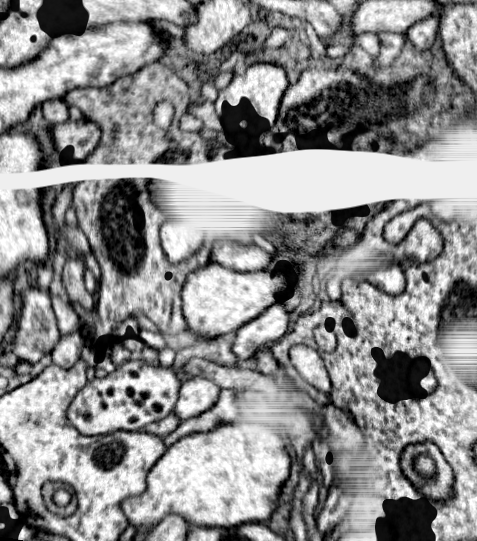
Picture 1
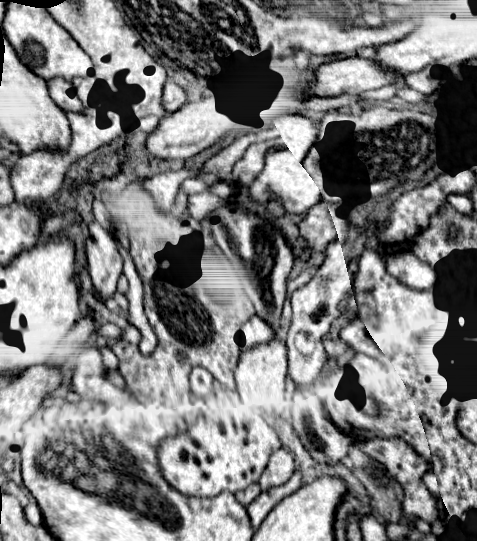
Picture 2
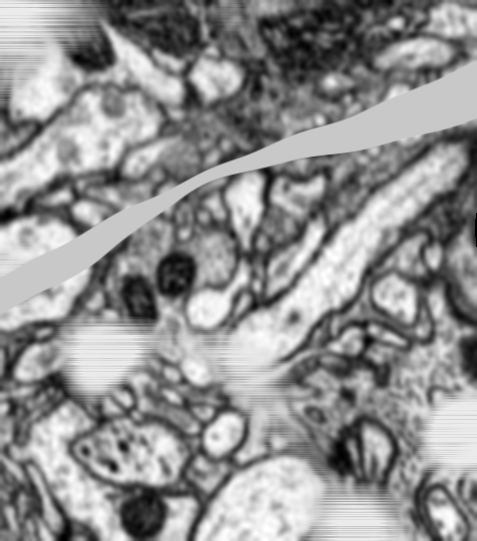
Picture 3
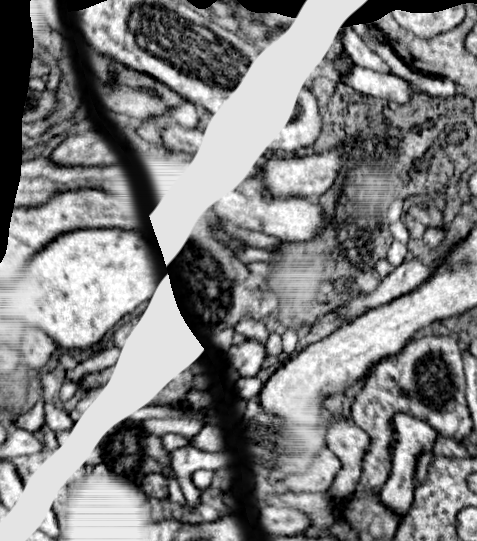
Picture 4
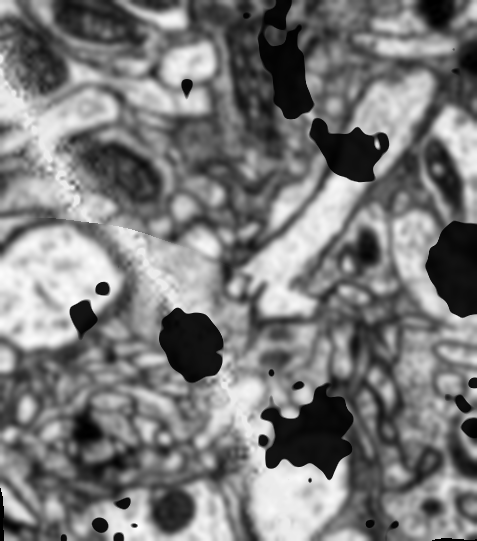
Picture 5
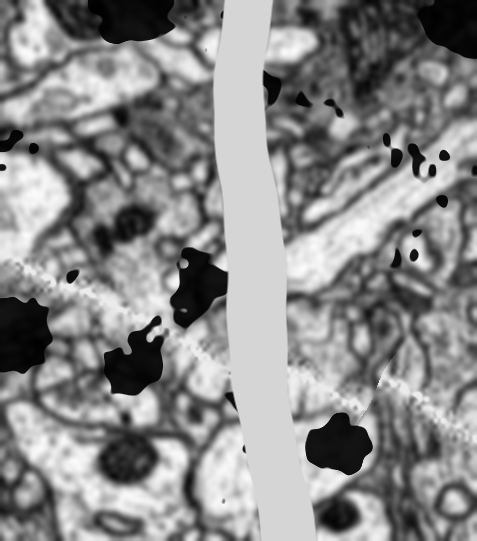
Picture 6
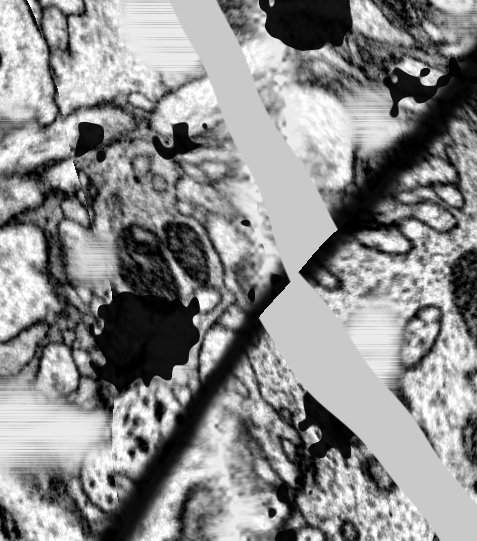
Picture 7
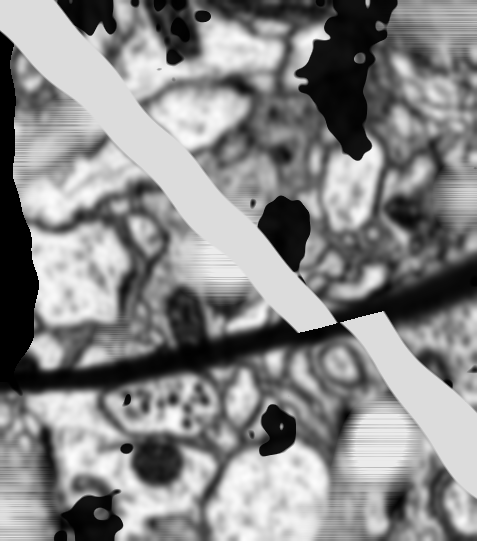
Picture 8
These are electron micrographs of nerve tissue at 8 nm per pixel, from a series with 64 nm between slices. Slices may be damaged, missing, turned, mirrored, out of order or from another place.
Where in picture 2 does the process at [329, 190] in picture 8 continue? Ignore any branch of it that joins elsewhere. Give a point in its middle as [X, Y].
[296, 174]

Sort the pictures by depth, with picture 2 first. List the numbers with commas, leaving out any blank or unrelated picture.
2, 7, 1, 8, 3, 6, 5, 4

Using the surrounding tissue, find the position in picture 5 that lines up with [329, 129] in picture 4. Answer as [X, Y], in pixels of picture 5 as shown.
[213, 13]

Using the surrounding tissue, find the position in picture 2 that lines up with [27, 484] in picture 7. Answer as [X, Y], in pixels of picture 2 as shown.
[70, 476]

